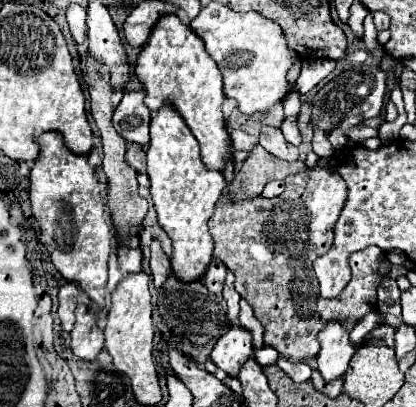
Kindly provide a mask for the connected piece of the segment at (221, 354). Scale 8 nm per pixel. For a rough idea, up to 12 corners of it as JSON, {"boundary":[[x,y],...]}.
{"boundary":[[240,325],[216,341],[210,359],[236,377],[254,355],[250,331]]}

